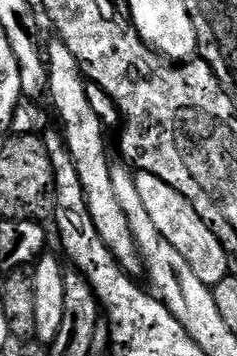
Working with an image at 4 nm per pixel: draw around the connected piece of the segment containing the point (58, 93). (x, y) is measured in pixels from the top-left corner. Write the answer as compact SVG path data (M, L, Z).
M53 40L47 46L47 65L49 67L49 88L47 98L53 101L53 110L57 113L59 129L65 136L65 147L71 152L71 160L75 160L75 172L79 172L79 184L83 184L83 196L87 196L87 212L91 212L91 220L95 223L95 228L99 228L99 236L103 236L103 244L111 248L115 260L124 268L126 274L137 276L142 273L141 253L137 251L135 236L131 232L131 224L127 224L127 216L123 213L123 207L119 205L119 199L115 197L115 188L111 185L111 172L109 171L111 159L109 150L105 147L105 134L107 128L100 122L99 116L95 114L91 103L87 100L87 79L81 72L81 65L71 56L71 50L67 44L60 40Z

